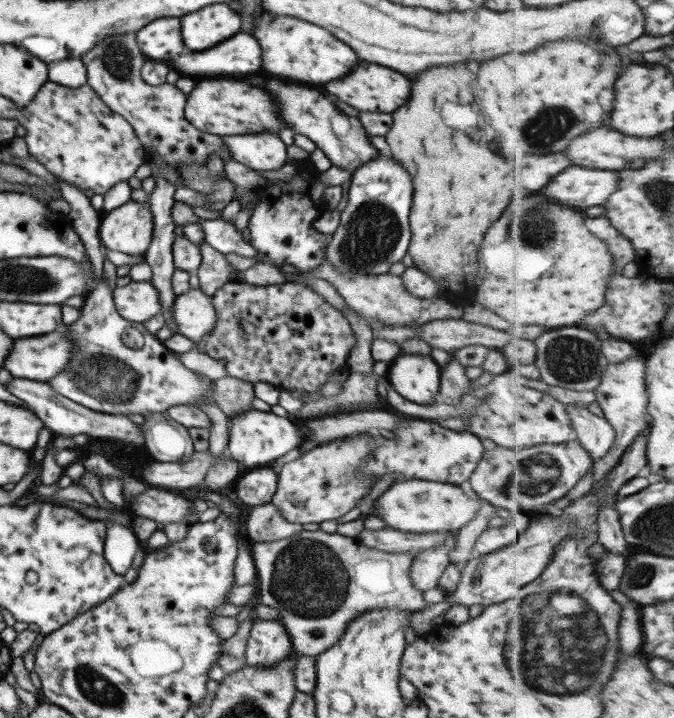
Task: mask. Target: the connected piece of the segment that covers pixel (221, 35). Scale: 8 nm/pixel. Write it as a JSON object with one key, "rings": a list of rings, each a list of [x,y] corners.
{"rings":[[[226,4],[208,6],[182,18],[182,38],[190,50],[206,50],[240,32],[240,16]]]}

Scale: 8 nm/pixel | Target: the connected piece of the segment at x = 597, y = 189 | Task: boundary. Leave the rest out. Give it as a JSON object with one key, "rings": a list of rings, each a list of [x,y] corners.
{"rings":[[[573,165],[552,178],[553,182],[544,188],[544,194],[562,204],[585,210],[604,205],[615,197],[621,190],[620,175],[618,171]]]}

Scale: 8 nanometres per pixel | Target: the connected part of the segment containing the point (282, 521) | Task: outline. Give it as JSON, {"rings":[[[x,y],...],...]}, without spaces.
{"rings":[[[272,502],[254,506],[246,520],[247,538],[251,543],[282,540],[302,530],[302,525],[288,522]]]}

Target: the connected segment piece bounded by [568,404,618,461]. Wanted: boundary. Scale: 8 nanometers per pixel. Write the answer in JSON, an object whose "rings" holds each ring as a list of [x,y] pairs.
{"rings":[[[568,404],[568,411],[579,433],[579,440],[594,460],[609,457],[618,440],[616,426],[608,418],[597,416],[588,408]]]}

